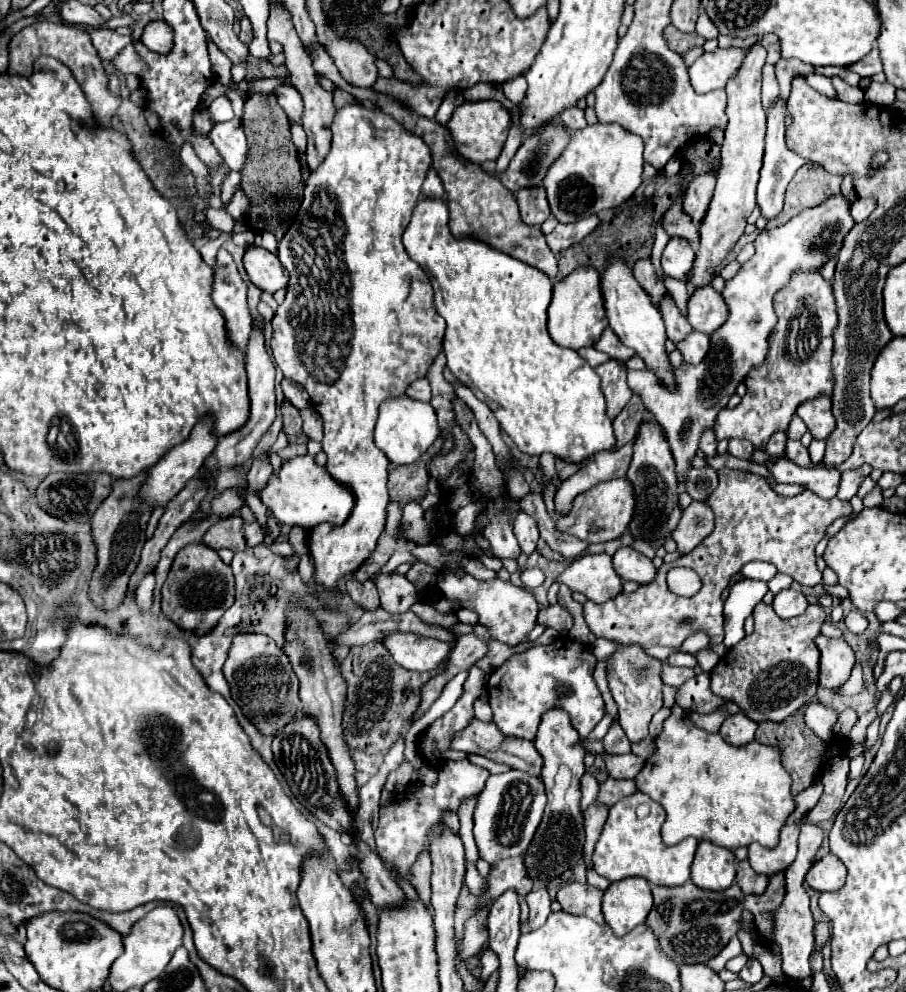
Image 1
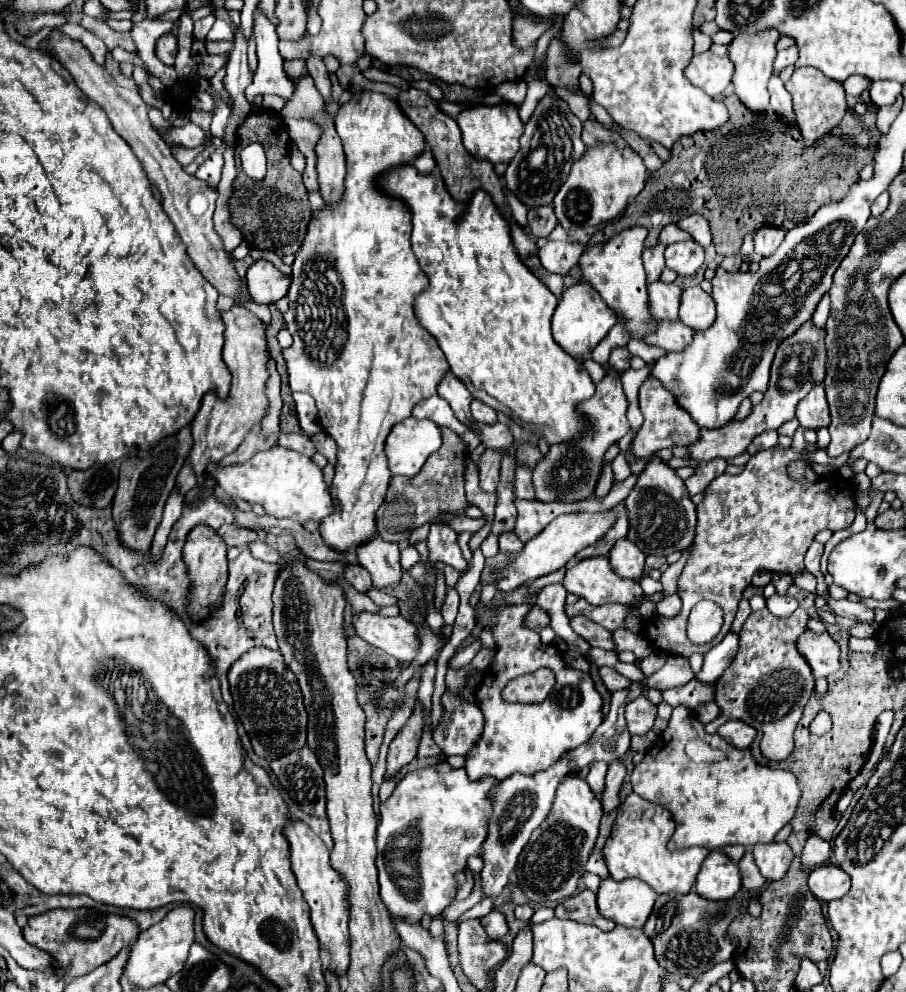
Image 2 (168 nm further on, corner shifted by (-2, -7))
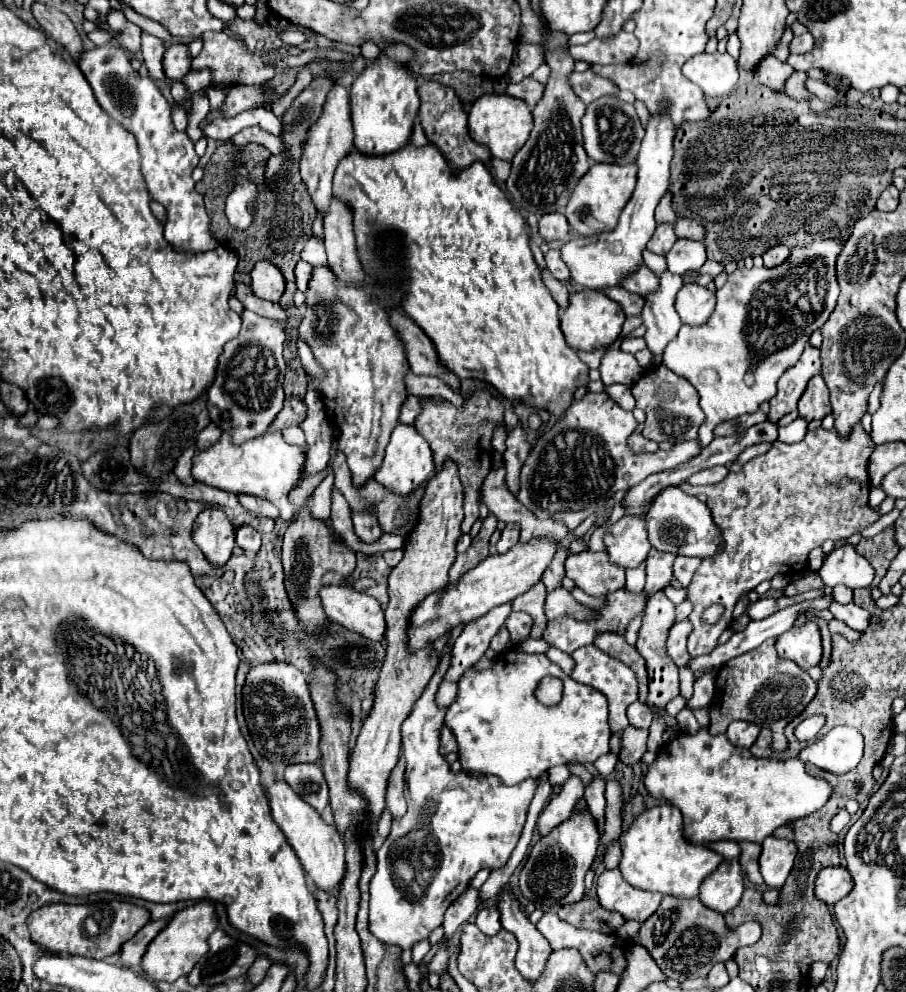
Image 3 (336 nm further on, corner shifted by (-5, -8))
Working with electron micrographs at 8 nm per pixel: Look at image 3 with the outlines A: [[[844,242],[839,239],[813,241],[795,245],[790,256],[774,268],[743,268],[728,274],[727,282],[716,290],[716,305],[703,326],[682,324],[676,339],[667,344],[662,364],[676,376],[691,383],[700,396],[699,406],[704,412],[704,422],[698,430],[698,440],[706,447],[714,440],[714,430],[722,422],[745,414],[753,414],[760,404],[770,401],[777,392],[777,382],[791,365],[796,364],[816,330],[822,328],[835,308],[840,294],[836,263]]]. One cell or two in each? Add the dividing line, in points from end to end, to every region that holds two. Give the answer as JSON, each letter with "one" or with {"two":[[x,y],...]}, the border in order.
{"A":"one"}

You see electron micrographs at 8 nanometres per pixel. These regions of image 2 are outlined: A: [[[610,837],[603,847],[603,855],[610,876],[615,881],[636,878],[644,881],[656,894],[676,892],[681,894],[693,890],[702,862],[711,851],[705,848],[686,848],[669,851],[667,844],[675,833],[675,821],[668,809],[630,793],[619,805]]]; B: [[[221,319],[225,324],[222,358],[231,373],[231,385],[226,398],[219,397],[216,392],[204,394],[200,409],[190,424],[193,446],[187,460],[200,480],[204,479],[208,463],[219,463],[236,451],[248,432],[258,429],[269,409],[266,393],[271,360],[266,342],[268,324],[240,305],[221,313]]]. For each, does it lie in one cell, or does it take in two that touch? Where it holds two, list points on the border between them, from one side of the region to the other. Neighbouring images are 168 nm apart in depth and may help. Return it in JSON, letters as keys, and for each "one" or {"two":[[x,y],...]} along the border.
{"A":"one","B":"one"}

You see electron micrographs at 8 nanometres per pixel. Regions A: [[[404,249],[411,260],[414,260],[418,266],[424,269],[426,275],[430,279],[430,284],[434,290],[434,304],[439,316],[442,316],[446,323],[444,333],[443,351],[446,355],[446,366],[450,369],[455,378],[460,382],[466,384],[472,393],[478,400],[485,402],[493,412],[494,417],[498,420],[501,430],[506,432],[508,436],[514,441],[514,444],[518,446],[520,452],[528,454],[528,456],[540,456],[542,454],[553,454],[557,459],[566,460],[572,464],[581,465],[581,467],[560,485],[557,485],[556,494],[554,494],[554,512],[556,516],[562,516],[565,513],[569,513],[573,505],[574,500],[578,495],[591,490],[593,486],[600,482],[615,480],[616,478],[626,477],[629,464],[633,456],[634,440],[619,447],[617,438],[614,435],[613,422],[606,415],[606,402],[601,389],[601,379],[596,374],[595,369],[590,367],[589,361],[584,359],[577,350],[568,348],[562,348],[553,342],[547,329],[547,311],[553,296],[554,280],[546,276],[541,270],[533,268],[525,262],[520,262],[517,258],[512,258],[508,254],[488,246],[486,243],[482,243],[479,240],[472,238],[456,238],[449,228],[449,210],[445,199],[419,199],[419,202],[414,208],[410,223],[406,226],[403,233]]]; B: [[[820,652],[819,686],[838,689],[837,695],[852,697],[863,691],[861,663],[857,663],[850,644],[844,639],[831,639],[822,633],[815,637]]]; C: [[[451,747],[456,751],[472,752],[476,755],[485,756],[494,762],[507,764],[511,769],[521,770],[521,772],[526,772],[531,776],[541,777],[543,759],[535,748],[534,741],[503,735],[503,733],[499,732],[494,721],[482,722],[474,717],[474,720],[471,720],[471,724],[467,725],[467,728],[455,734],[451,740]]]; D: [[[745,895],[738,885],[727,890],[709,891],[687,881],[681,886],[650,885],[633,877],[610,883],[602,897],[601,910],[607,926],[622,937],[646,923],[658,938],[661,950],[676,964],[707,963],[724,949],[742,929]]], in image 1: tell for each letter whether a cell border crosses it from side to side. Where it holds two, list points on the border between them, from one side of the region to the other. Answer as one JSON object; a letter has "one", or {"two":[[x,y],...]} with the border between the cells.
{"A":{"two":[[618,446],[612,450],[602,450],[594,453],[581,465]]},"B":{"two":[[857,663],[851,668],[848,679],[837,688]]},"C":"one","D":{"two":[[651,885],[652,905],[645,917],[645,922]]}}

